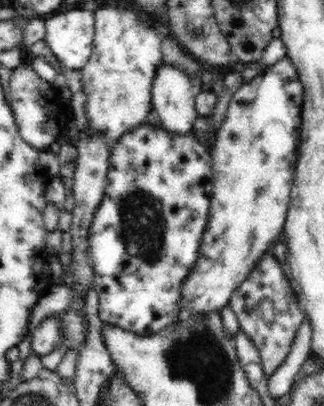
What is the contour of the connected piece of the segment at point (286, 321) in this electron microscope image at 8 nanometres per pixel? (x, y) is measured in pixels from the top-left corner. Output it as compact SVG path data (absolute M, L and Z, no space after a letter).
M267 251L249 277L233 291L229 306L235 312L240 330L253 341L261 357L264 374L270 376L285 361L291 345L297 335L299 325L303 323L306 313L299 295L289 280L286 268Z

